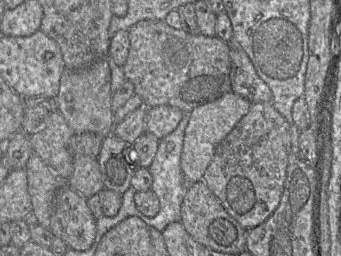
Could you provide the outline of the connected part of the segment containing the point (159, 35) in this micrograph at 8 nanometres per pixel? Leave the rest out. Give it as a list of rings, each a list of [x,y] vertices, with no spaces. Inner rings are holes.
[[[141,20],[129,29],[129,53],[123,66],[126,80],[134,85],[134,93],[138,95],[147,108],[159,105],[170,105],[181,110],[183,113],[191,113],[195,108],[208,104],[231,91],[231,60],[230,50],[227,42],[213,36],[207,37],[200,33],[189,33],[177,30],[166,24],[164,20]]]

